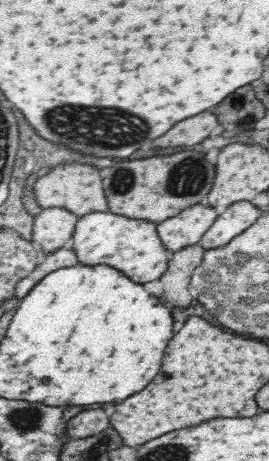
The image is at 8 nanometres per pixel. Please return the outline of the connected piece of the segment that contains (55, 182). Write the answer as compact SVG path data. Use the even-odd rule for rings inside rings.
M76 163L58 165L36 180L33 191L36 203L42 210L64 208L74 213L78 218L88 213L108 211L102 177L92 165Z

